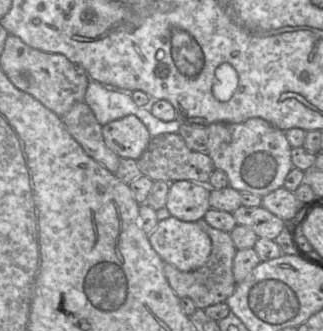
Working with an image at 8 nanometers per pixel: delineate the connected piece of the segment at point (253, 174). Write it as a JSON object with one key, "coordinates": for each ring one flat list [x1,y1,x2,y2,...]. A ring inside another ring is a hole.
{"coordinates":[[250,118,242,123,213,123,207,126,208,150,215,169,224,171,229,179,229,186,239,192,250,192,259,196,283,187,288,173,293,168,291,150,285,131,275,127,262,118]]}

